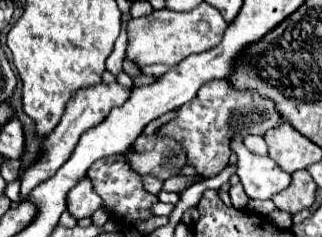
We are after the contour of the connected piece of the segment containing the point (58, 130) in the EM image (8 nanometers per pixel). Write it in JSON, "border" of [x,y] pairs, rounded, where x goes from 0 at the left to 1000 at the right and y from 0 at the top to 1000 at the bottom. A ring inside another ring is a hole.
{"border":[[[363,342],[351,350],[307,350],[307,359],[289,359],[289,367],[264,367],[264,376],[245,376],[227,392],[227,409],[208,426],[202,443],[202,477],[196,477],[196,502],[183,511],[183,527],[158,553],[158,570],[140,586],[140,603],[127,612],[127,654],[65,730],[65,848],[78,848],[90,831],[90,814],[134,764],[146,764],[152,747],[165,747],[177,730],[177,713],[220,662],[245,578],[276,544],[276,536],[295,536],[307,527],[339,477],[351,451],[376,451],[401,401],[407,401],[413,367],[382,367],[370,359]]]}

